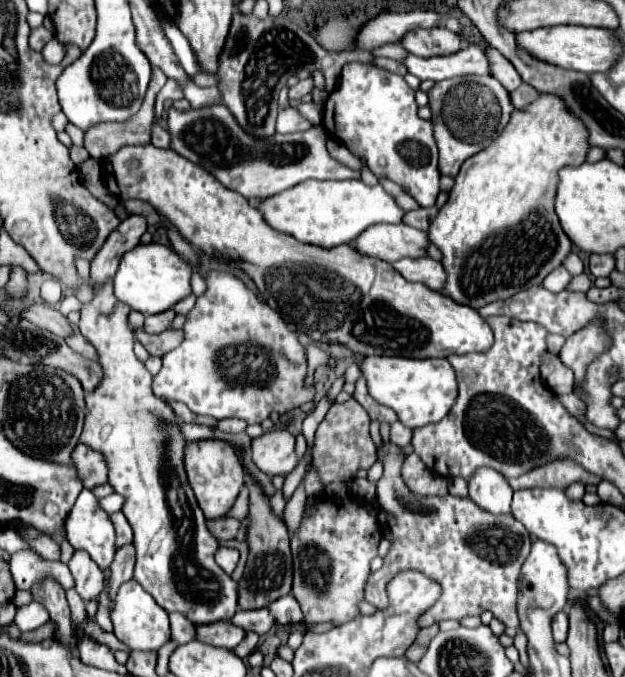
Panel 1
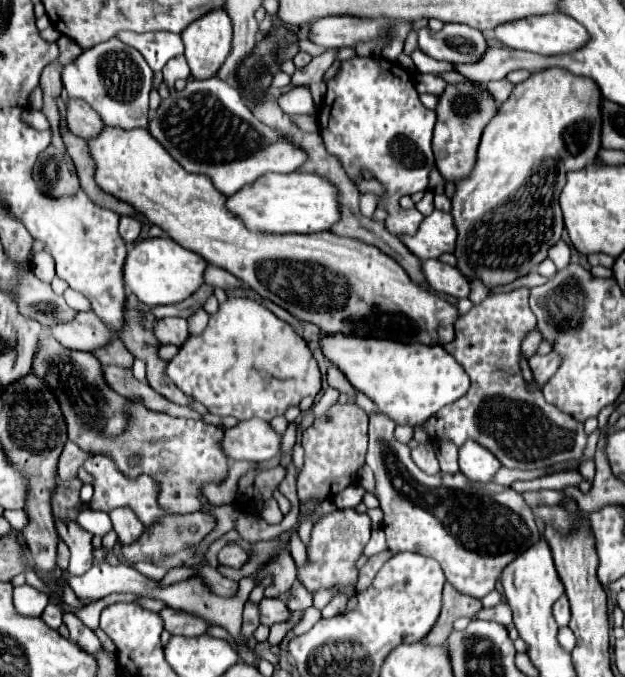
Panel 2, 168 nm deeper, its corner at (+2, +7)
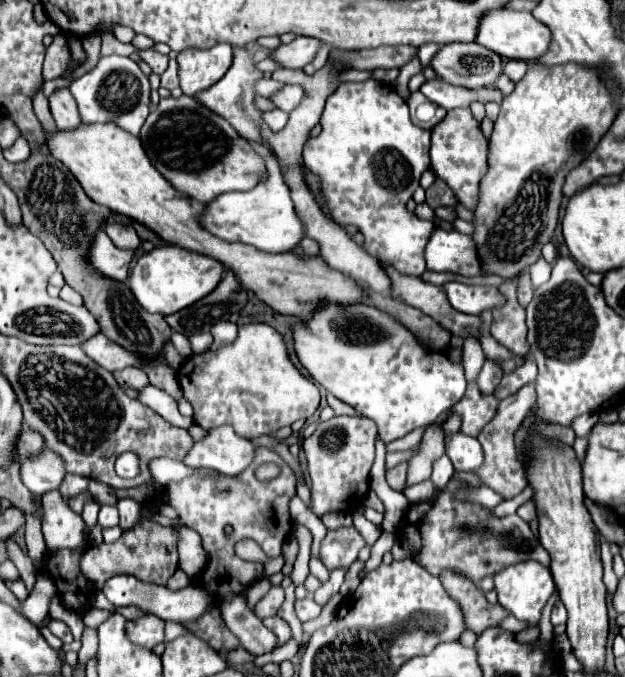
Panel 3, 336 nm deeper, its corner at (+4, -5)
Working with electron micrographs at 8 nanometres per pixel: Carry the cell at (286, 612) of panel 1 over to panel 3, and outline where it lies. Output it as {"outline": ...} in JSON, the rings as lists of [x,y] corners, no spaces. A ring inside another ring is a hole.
{"outline":[[[307,596],[307,598],[295,602],[295,612],[301,622],[307,622],[307,620],[313,620],[321,614],[321,606],[311,596]]]}

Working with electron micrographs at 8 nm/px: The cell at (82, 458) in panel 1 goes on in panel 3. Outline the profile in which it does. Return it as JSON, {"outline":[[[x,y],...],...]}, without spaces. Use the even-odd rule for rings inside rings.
{"outline":[[[37,452],[37,456],[29,456],[25,464],[21,464],[21,480],[33,494],[45,494],[49,490],[57,490],[65,478],[63,460],[51,452]]]}

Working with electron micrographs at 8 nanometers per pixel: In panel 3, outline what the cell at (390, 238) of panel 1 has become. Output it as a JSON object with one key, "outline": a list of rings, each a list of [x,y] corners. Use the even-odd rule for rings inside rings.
{"outline":[[[435,228],[425,248],[427,270],[453,272],[459,276],[485,276],[481,272],[481,260],[477,260],[477,248],[471,236],[457,230],[447,232]]]}

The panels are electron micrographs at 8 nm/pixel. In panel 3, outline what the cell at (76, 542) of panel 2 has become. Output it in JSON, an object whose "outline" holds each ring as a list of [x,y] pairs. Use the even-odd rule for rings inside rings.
{"outline":[[[59,490],[47,492],[43,500],[43,536],[49,550],[77,550],[85,548],[89,528],[83,518],[75,514]]]}

